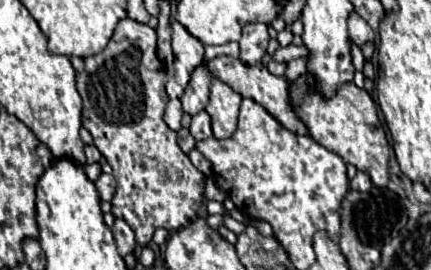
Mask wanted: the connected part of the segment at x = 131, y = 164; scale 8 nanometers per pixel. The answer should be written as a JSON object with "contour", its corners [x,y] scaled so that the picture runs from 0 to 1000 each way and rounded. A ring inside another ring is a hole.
{"contour":[[[283,70],[246,167],[246,181],[200,233],[200,307],[186,315],[186,352],[195,374],[190,404],[190,463],[218,507],[218,537],[246,581],[255,619],[265,626],[265,656],[274,670],[274,707],[260,737],[260,789],[274,811],[288,811],[316,863],[316,893],[334,915],[353,893],[357,848],[390,848],[408,856],[436,833],[464,759],[473,722],[473,648],[459,633],[436,574],[408,530],[408,485],[399,485],[376,426],[381,396],[394,374],[385,352],[385,256],[362,204],[362,115],[334,85],[311,70]]]}

